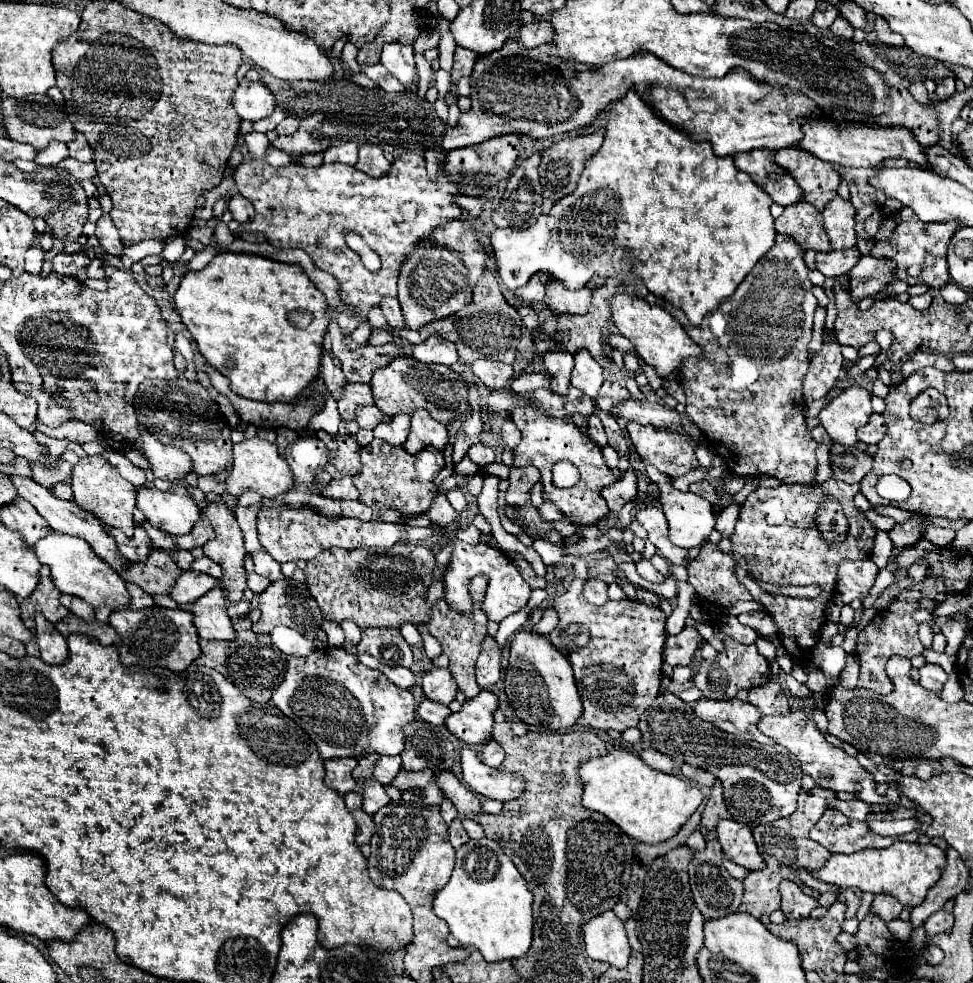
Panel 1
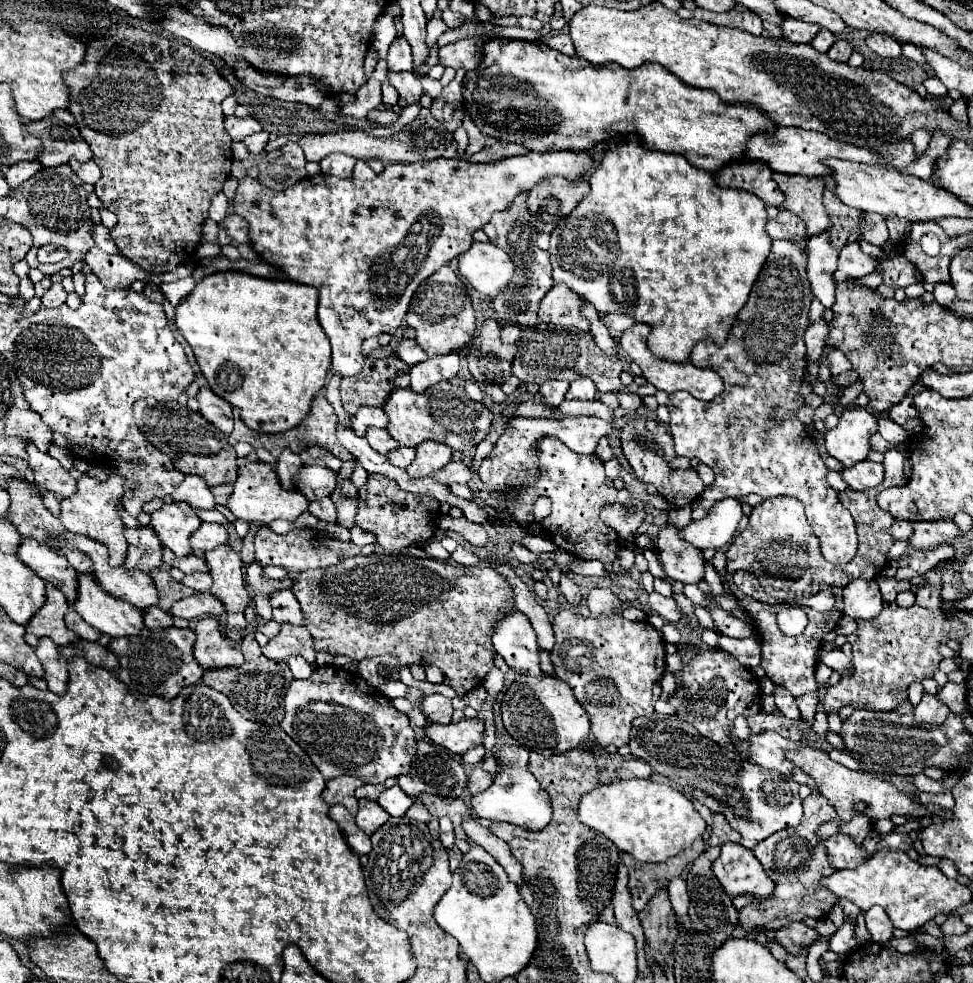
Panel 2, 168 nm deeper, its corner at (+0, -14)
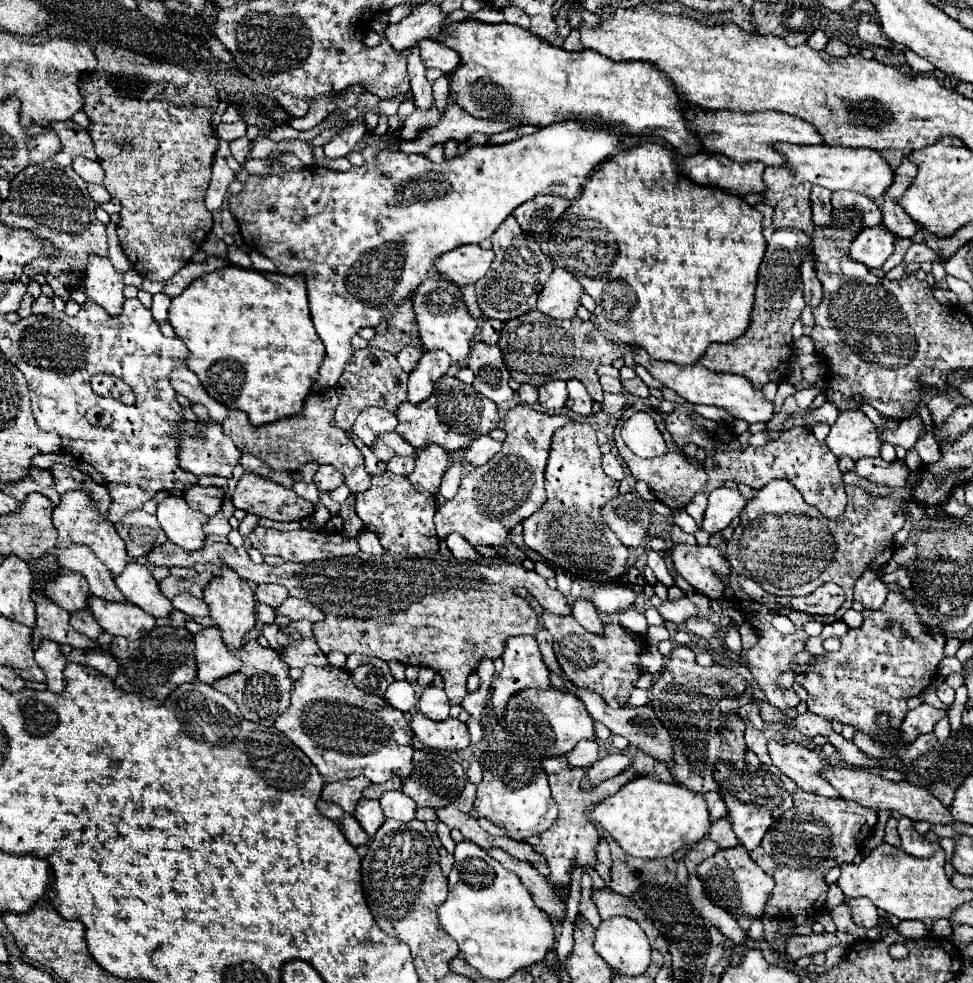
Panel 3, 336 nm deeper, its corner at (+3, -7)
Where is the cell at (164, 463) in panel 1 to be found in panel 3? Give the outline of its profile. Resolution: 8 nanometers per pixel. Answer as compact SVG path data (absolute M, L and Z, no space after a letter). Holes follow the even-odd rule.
M194 485L188 491L184 491L184 501L192 509L200 509L204 515L214 515L220 511L220 505L224 501L224 491L220 487L200 487Z

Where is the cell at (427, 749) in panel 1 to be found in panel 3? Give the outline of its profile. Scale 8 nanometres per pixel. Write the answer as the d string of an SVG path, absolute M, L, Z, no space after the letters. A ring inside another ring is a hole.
M416 749L414 751L414 771L408 779L404 779L404 785L402 785L402 791L414 799L414 803L418 807L446 807L450 803L456 803L458 795L462 793L466 785L466 773L462 769L460 763L448 759L448 757L442 757L440 753L432 753L432 751L422 751L422 749Z

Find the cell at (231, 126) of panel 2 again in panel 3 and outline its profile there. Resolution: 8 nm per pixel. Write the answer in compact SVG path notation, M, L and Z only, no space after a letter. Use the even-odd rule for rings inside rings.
M236 121L236 123L220 123L216 127L216 133L218 133L218 139L224 139L224 141L234 141L234 139L240 139L246 135L246 123L244 121Z

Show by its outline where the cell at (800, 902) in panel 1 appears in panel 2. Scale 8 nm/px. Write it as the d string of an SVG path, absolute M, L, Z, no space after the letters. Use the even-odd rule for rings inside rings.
M789 922L787 926L775 932L775 938L787 952L797 954L799 946L811 946L819 938L819 934L805 922Z

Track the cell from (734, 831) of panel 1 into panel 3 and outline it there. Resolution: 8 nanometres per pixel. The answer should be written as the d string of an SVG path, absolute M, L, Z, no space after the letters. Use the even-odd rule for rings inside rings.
M734 847L734 849L720 849L716 855L704 859L698 869L696 875L702 879L706 895L724 911L732 913L734 917L742 917L748 915L752 919L760 919L764 915L764 907L766 901L772 895L774 889L774 879L768 877L748 855L746 849L742 847Z

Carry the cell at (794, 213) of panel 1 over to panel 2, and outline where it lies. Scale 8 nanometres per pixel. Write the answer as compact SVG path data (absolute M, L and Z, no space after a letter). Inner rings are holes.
M779 210L777 218L767 222L767 234L773 240L789 240L799 244L801 250L807 248L807 230L803 220L797 214L789 214L789 210Z

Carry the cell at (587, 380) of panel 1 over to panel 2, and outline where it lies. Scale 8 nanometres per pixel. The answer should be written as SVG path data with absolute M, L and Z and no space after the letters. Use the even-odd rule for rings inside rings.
M577 378L571 382L565 398L567 400L595 400L597 390L595 384L591 382L591 378Z

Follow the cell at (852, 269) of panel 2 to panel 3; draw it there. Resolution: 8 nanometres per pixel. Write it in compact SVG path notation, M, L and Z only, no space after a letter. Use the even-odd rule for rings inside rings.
M884 225L866 227L852 241L850 255L854 261L864 263L868 269L880 269L892 255L894 237L896 235L892 235L892 231L888 231Z

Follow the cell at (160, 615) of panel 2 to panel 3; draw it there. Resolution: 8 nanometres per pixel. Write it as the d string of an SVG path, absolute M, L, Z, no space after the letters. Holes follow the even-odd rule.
M174 611L168 619L158 619L158 625L170 625L170 627L184 627L188 621L192 621L192 617L188 617L182 611Z

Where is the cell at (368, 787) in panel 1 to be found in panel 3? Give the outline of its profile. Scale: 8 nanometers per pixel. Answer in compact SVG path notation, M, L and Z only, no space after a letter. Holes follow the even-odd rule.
M360 799L356 811L354 811L354 817L358 819L358 823L362 825L362 829L372 837L380 825L386 821L382 809L380 809L380 803L378 801L370 801L370 799Z

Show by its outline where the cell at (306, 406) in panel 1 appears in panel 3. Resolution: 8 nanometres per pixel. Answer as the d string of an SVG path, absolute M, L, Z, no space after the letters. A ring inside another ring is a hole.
M334 389L324 393L311 393L300 415L280 419L276 423L268 423L262 427L252 427L248 416L242 411L230 411L228 419L222 423L224 433L236 443L236 447L242 453L250 453L258 459L262 459L272 471L296 471L306 463L318 463L318 465L334 465L338 471L344 473L346 485L350 493L358 495L364 493L370 487L370 473L364 469L364 457L360 449L354 443L348 443L348 435L342 429L334 429L330 425L330 419L334 417L334 411L338 407L338 395Z

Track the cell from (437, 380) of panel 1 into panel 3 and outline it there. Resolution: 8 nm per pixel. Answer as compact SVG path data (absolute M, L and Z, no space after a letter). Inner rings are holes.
M442 377L436 383L434 393L420 405L404 401L396 411L396 417L398 435L402 435L416 449L424 449L436 443L446 451L460 451L468 447L472 439L478 439L480 435L486 435L500 425L496 403L492 403L490 399L480 395L472 385L466 385L456 377Z

